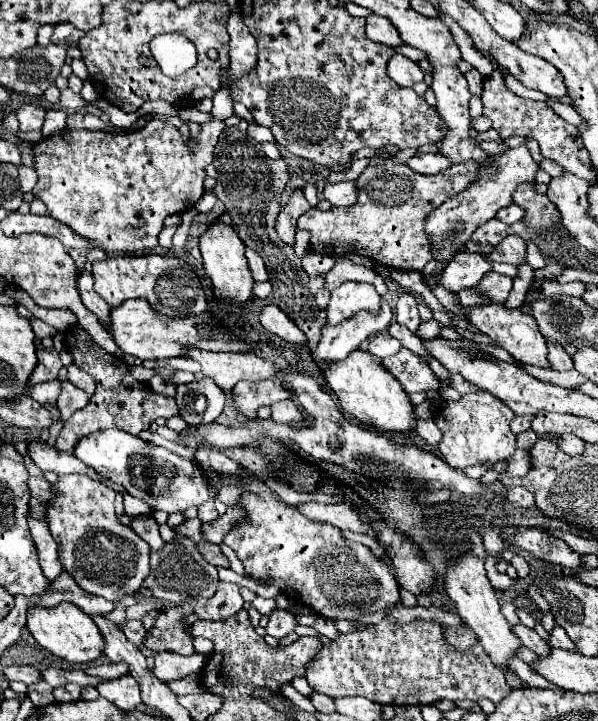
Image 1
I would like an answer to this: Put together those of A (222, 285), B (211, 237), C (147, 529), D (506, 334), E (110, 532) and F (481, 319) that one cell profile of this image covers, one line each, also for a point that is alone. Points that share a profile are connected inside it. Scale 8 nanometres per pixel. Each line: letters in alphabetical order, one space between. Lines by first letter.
A B
C
D F
E

